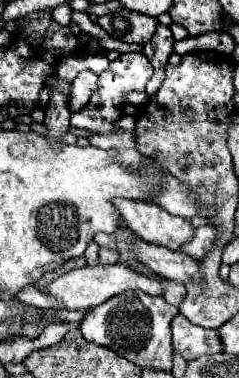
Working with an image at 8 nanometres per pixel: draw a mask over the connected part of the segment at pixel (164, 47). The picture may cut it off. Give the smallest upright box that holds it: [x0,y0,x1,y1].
[144,24,174,68]

